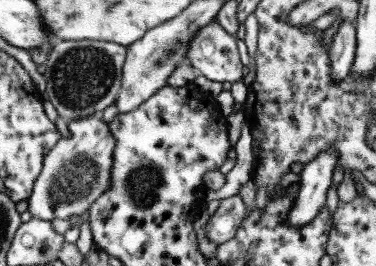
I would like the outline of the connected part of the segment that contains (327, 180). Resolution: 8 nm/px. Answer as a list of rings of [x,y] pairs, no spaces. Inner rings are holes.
[[[328,147],[326,151],[310,164],[303,167],[298,196],[288,210],[286,223],[294,229],[308,225],[326,205],[326,193],[333,185],[332,176],[336,168],[336,149]]]

